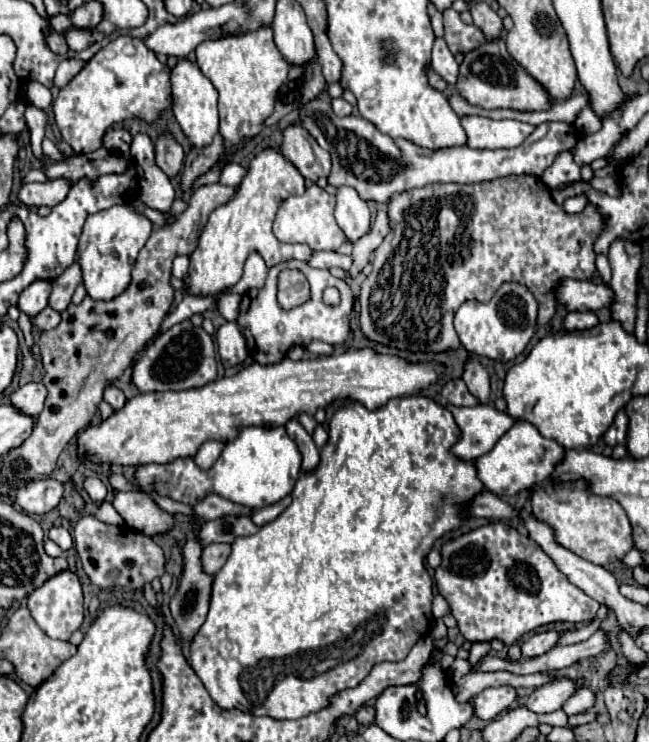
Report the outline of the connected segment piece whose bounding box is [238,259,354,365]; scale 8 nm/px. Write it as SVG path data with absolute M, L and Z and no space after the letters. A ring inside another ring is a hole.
M292 259L286 263L278 263L278 267L270 267L264 287L258 291L258 295L254 299L250 299L246 309L240 309L238 325L246 337L250 357L260 365L272 365L272 363L278 363L280 359L284 359L286 351L294 345L306 347L310 341L324 341L328 345L342 345L350 333L352 307L354 307L354 295L352 295L352 289L346 281L336 279L328 269L314 269L306 261ZM280 269L298 269L306 275L306 279L310 283L310 299L290 311L280 309L280 305L276 301L276 291L278 291L276 279L278 279ZM330 285L338 287L340 295L342 295L342 301L336 307L328 307L322 303L322 291L324 291L324 287L330 287Z

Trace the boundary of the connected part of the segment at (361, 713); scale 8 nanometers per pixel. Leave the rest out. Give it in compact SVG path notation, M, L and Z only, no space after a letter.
M364 705L364 707L360 707L358 709L358 713L356 713L356 721L360 723L360 725L372 725L374 723L374 707L372 705Z

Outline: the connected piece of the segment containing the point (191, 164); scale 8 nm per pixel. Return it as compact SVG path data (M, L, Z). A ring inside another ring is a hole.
M216 135L216 139L204 147L204 149L192 149L186 159L184 159L184 171L182 171L182 191L190 191L192 181L206 173L224 153L224 143L222 137Z

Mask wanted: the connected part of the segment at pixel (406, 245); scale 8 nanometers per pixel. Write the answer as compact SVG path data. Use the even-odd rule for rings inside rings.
M536 175L502 177L476 185L432 183L410 189L388 201L388 219L390 233L374 251L372 273L360 285L360 329L368 339L388 347L432 353L456 349L460 345L452 325L456 309L468 299L488 303L502 283L526 285L538 301L536 321L546 325L556 311L552 289L558 281L564 277L592 279L596 273L592 247L606 227L604 215L590 203L582 213L566 215Z

